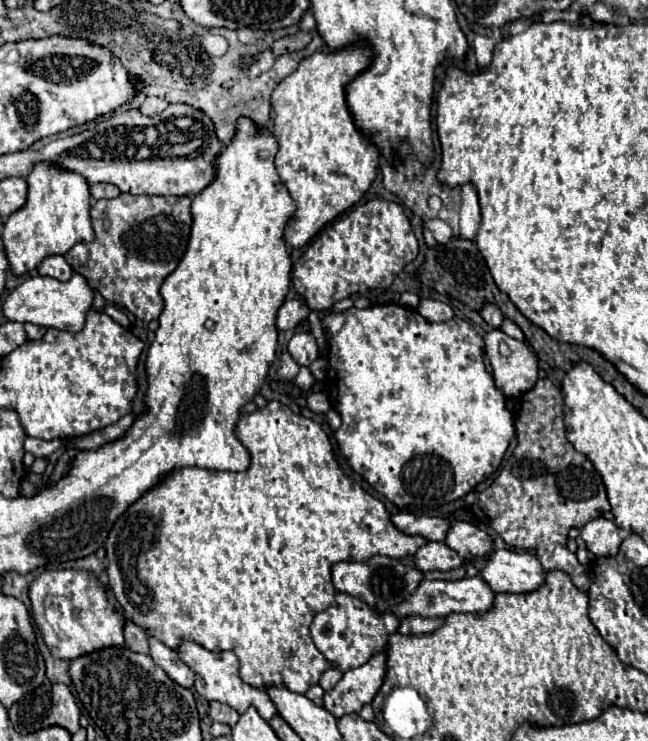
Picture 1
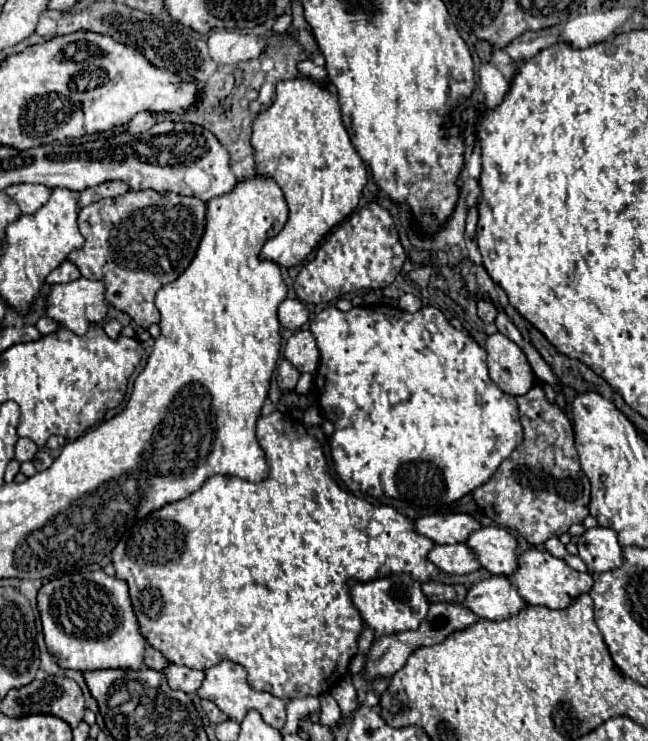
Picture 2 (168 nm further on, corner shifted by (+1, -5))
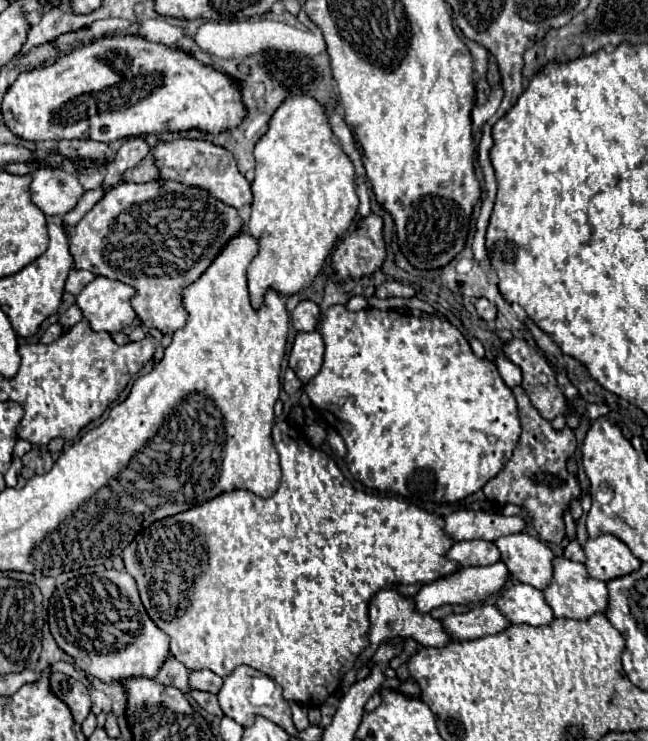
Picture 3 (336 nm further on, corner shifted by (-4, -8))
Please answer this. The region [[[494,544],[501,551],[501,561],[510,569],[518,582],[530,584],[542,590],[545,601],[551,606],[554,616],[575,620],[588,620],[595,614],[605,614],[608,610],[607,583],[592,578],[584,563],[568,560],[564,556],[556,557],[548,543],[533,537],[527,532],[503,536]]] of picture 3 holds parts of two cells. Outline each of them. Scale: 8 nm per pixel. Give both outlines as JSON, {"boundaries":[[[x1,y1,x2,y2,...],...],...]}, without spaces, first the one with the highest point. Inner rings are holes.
{"boundaries":[[[523,532,503,536,494,544,501,551,501,561,518,582,545,591,553,579,556,557,548,543]],[[564,556,555,557,553,579,543,594,557,618,588,620,590,616,598,613,604,615,608,610,607,583,592,578,584,563,568,560]]]}

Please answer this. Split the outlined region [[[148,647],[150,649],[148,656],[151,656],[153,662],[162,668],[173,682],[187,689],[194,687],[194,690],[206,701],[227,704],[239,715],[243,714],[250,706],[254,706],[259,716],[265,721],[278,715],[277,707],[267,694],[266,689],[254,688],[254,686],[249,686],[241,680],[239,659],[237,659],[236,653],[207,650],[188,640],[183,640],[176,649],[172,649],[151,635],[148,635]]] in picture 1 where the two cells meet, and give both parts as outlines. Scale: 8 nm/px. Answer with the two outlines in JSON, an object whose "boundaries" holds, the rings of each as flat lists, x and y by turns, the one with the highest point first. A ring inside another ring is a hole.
{"boundaries":[[[148,635,148,647,153,662,165,671,165,674,179,686,191,689,195,685,195,673,183,662,183,659,177,655,175,649,167,647,154,636]],[[183,640,175,649,177,655,183,659,183,662,195,673,194,690,202,696,206,701,216,701,231,706,233,710,243,714,250,706,254,706,257,713,263,720,268,721,278,715,277,707,271,700,266,689,257,689,249,686,241,680,239,675,239,659,234,652,230,651,212,651,190,642]]]}

